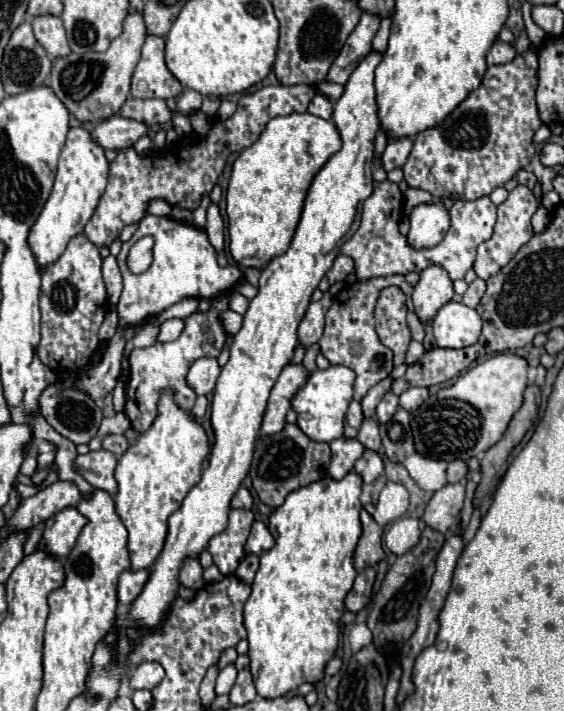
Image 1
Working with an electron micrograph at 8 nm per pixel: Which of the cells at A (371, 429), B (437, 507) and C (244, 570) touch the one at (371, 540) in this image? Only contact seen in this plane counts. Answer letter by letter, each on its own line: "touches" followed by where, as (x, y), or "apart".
A: apart
B: apart
C: apart

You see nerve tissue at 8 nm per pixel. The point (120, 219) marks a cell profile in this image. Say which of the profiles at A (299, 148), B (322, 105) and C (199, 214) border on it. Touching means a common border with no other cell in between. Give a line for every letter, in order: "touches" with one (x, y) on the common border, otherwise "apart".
A: touches (266, 123)
B: touches (311, 100)
C: touches (200, 200)

